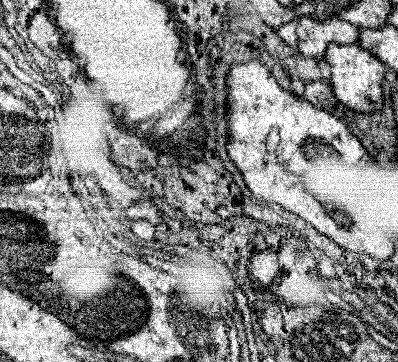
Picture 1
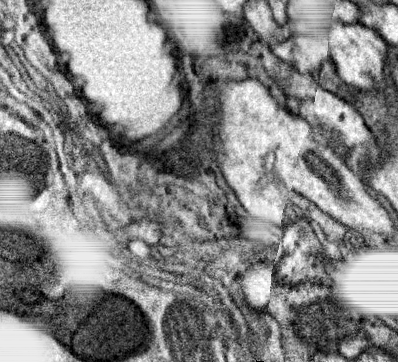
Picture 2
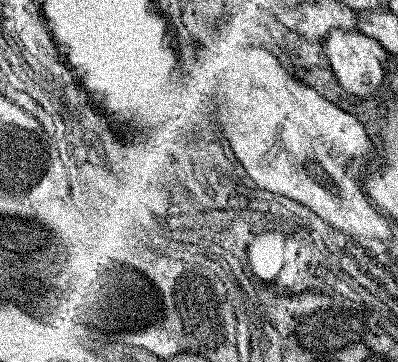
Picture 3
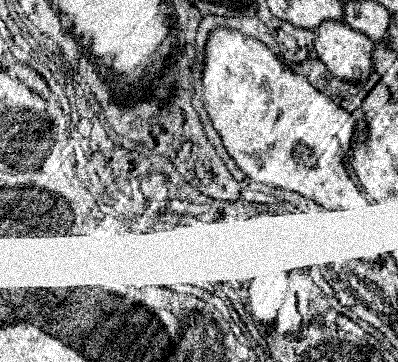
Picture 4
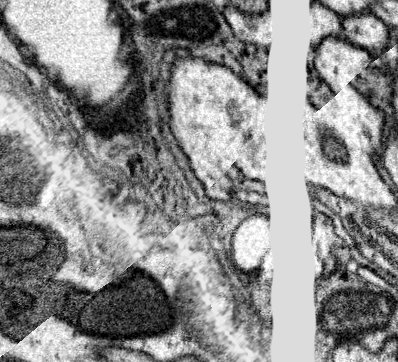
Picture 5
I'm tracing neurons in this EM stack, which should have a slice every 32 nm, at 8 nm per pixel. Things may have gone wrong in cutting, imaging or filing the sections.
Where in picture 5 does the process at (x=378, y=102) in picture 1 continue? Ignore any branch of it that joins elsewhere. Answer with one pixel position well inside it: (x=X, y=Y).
(x=347, y=67)

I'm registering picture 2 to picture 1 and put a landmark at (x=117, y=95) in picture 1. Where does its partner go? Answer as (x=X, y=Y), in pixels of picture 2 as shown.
(x=113, y=115)

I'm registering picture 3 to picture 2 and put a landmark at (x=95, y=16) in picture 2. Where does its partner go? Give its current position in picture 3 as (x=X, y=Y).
(x=94, y=5)

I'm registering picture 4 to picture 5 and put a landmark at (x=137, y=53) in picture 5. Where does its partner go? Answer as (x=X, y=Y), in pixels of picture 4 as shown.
(x=174, y=15)

